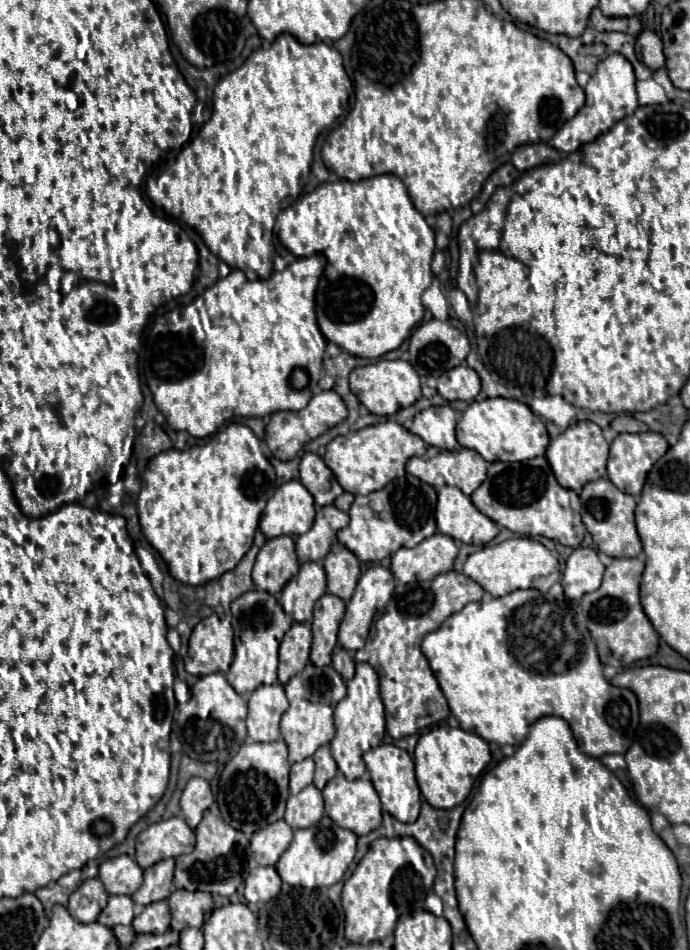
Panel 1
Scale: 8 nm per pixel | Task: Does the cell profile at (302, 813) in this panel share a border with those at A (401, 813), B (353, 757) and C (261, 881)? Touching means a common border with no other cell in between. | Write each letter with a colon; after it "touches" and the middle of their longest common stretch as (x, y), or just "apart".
A: apart
B: apart
C: apart

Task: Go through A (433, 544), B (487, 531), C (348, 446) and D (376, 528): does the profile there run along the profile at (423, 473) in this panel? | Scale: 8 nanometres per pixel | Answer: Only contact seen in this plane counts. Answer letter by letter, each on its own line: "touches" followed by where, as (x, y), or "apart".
A: apart
B: touches (454, 486)
C: touches (410, 457)
D: touches (421, 480)

